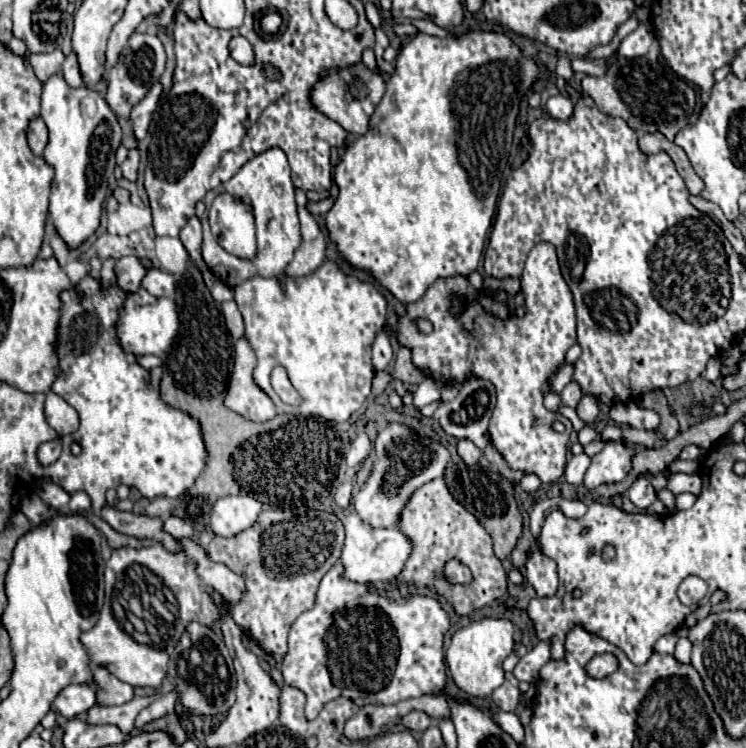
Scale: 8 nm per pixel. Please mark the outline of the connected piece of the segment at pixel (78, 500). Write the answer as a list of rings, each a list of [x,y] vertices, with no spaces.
[[[84,492],[72,494],[68,506],[72,508],[72,512],[86,512],[86,510],[90,510],[90,498]]]

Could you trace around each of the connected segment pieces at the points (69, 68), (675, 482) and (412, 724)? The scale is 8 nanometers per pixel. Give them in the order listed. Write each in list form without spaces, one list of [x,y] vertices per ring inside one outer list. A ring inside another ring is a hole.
[[[74,52],[70,56],[66,56],[66,60],[62,64],[62,74],[64,74],[68,86],[74,86],[74,88],[84,86],[84,78],[82,78],[82,72],[80,72],[80,66],[78,66],[78,58],[76,58]]]
[[[672,474],[668,478],[668,490],[676,496],[682,492],[692,492],[698,496],[702,492],[702,480],[696,474]]]
[[[412,710],[410,714],[406,714],[402,718],[402,724],[412,730],[412,732],[424,732],[430,724],[432,724],[432,718],[426,714],[426,712],[420,712],[420,710]]]

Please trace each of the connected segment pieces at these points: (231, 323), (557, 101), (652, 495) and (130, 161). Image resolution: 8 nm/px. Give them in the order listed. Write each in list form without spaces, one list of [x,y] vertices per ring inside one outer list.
[[[234,300],[224,302],[222,304],[222,312],[224,312],[224,320],[226,320],[226,326],[228,326],[232,338],[234,340],[240,338],[244,334],[244,322],[242,322],[242,314],[240,314],[236,302]]]
[[[552,96],[546,102],[546,108],[548,108],[550,116],[556,118],[556,120],[568,120],[574,114],[572,100],[570,98],[564,98],[564,96]]]
[[[638,478],[638,480],[632,484],[632,488],[628,490],[628,498],[632,500],[634,506],[646,510],[646,508],[650,508],[650,506],[654,504],[654,500],[656,500],[656,490],[654,490],[654,486],[648,482],[648,478]]]
[[[134,148],[134,150],[128,152],[128,158],[126,158],[124,164],[122,164],[122,174],[124,174],[126,180],[136,182],[136,176],[138,176],[138,162],[140,162],[140,154],[138,154],[138,150]]]

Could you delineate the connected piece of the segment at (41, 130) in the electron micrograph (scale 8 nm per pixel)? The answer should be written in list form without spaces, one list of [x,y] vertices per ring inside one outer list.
[[[36,118],[36,120],[30,122],[30,128],[28,128],[28,144],[30,144],[30,150],[36,156],[42,156],[44,154],[44,148],[48,144],[48,128],[42,122],[42,118]]]

